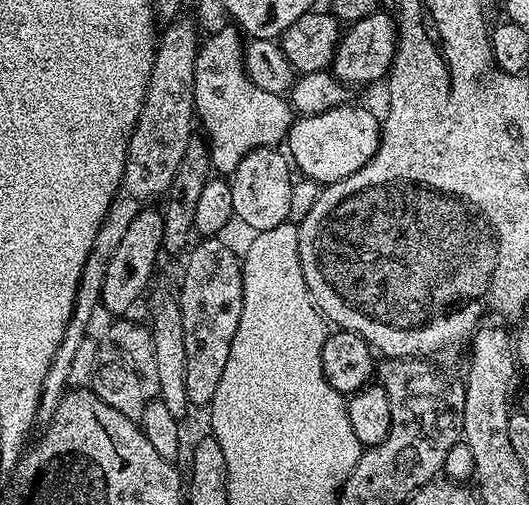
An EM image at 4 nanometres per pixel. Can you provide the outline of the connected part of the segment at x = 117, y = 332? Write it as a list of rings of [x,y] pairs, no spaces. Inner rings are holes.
[[[129,319],[114,321],[103,338],[98,339],[89,386],[101,401],[140,423],[143,411],[150,402],[159,398],[159,375],[150,329]]]

